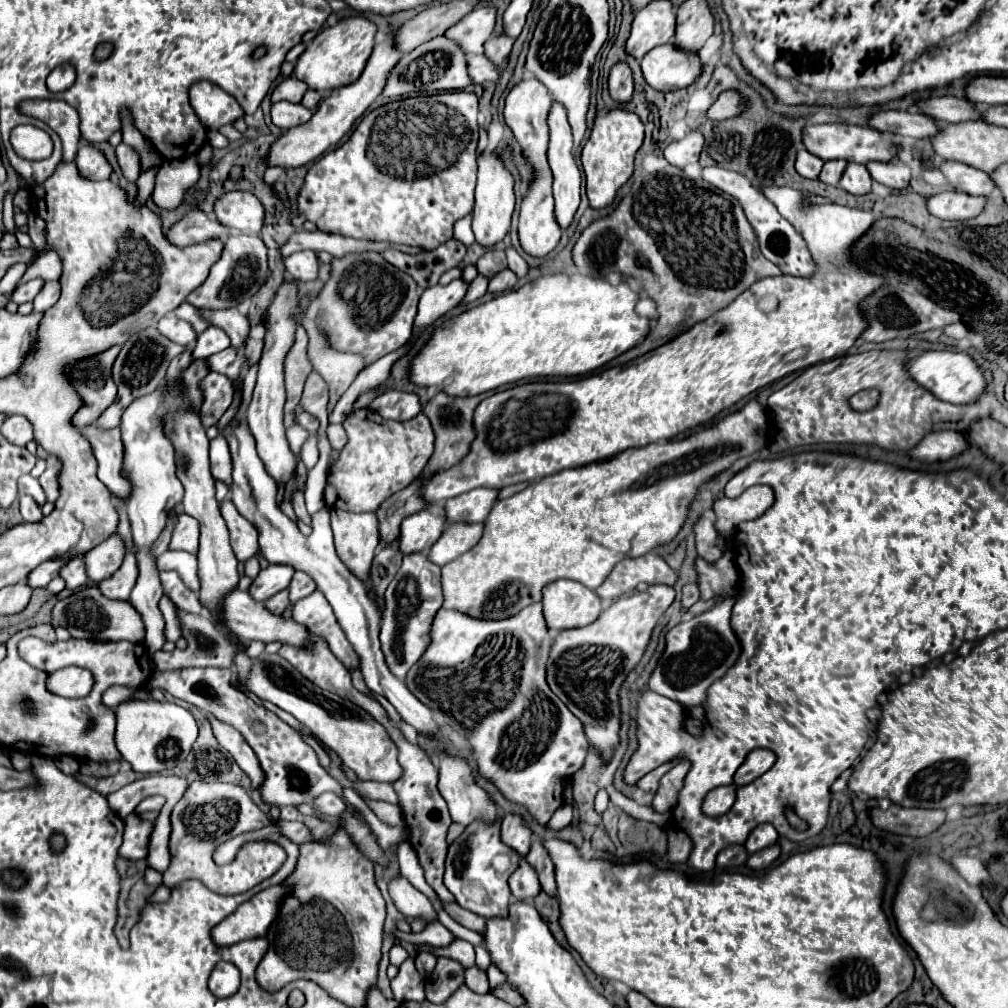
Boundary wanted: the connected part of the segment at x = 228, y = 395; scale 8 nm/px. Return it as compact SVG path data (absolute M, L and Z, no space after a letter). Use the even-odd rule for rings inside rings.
M210 371L204 377L202 391L204 391L204 403L200 407L200 419L202 419L202 425L208 429L208 427L216 425L220 421L220 417L224 415L224 411L230 407L234 387L228 377L224 377L216 371Z

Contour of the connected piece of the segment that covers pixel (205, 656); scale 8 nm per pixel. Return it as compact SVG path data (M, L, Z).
M180 611L180 619L182 619L184 639L188 641L188 649L184 649L184 651L176 649L176 651L170 651L166 655L156 655L154 657L154 663L156 663L154 667L158 671L180 671L180 669L188 669L188 667L234 667L234 663L232 663L234 647L224 637L224 633L220 631L220 627L216 627L208 619L206 611L202 615L198 615L198 617Z

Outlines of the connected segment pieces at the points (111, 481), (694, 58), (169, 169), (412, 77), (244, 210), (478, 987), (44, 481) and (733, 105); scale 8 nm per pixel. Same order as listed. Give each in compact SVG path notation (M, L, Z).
M92 425L84 431L84 437L92 445L92 453L98 461L98 477L104 481L104 485L122 499L128 499L128 483L120 475L122 467L122 441L120 441L120 429L102 429L98 425Z
M672 43L654 47L640 63L644 81L658 91L688 87L700 75L698 55L684 53Z
M184 157L184 159L164 159L156 177L156 187L152 193L152 199L156 205L164 209L176 209L186 189L190 189L200 177L200 167L196 163L196 157Z
M436 37L412 51L412 55L404 55L388 73L386 85L382 89L382 99L400 101L406 97L414 97L418 93L442 93L442 91L462 91L466 89L468 73L466 73L466 55L448 39Z
M228 191L218 197L214 203L216 219L242 233L260 233L264 223L264 207L262 203L248 191Z
M474 965L474 967L470 967L470 969L466 971L466 985L468 985L474 993L488 993L488 991L490 991L486 971L480 969L478 965Z
M52 459L46 471L40 475L40 485L46 491L48 501L56 501L60 497L60 471L62 471L60 459Z
M726 91L718 97L718 101L710 107L708 111L708 117L710 119L728 119L728 117L734 117L738 115L742 109L742 101L738 97L738 93L734 91Z

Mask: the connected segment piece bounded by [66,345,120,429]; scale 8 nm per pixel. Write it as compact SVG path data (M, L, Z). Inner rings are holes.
M114 345L98 355L78 359L66 367L66 373L72 377L72 385L82 401L82 407L72 417L72 425L76 429L92 425L116 399L116 385L112 383L110 369L118 353L120 345Z

